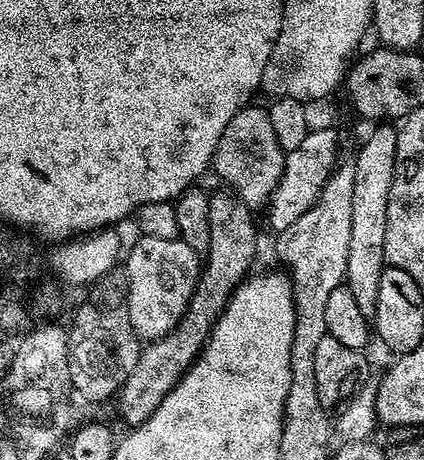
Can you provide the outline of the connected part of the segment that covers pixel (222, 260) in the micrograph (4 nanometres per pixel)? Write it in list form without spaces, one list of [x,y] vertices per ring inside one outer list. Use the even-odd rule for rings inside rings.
[[[213,193],[208,199],[210,248],[186,312],[180,317],[178,324],[174,324],[174,328],[166,332],[166,336],[151,339],[141,349],[138,364],[134,364],[134,372],[130,372],[130,376],[122,384],[118,401],[120,418],[125,422],[125,427],[141,426],[146,424],[146,420],[150,420],[150,416],[154,416],[154,408],[162,404],[164,397],[175,388],[188,367],[195,363],[212,333],[212,326],[220,318],[220,313],[253,269],[252,261],[256,258],[256,222],[252,219],[253,211],[231,193],[223,193]]]

